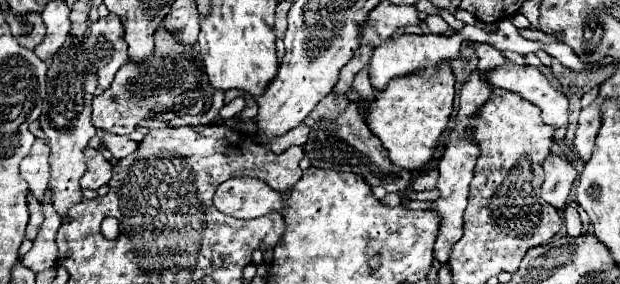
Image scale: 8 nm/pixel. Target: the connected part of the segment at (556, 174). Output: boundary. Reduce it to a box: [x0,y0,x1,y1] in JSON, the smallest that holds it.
[542,155,578,208]

